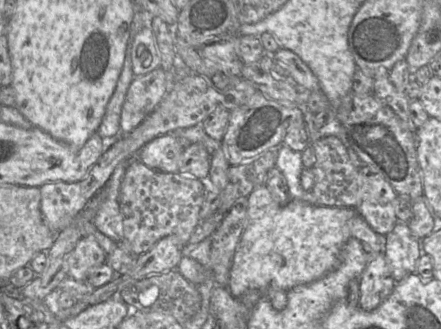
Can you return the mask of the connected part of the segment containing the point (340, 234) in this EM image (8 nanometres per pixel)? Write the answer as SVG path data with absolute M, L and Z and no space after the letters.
M265 184L258 186L248 196L247 224L230 269L229 292L239 299L248 292L265 295L269 287L288 291L295 286L320 279L338 266L342 248L351 236L351 221L357 214L355 208L319 206L296 199L281 206L272 198Z

